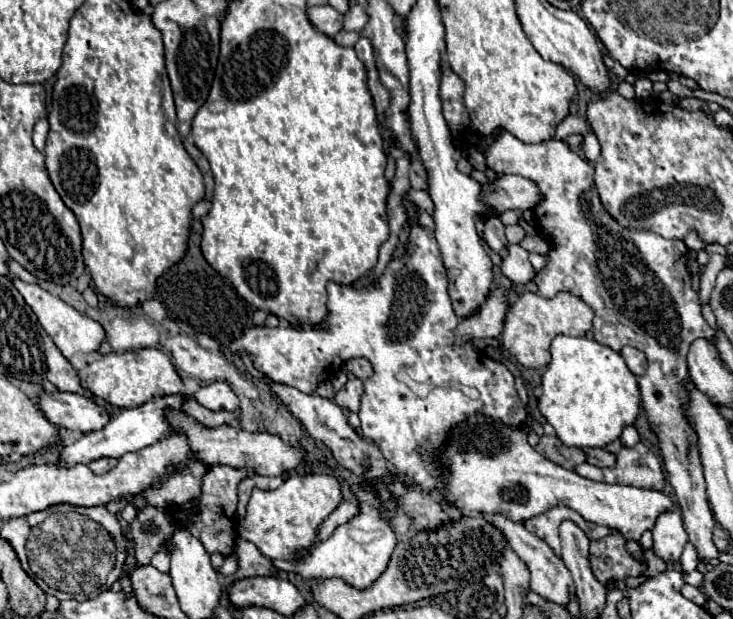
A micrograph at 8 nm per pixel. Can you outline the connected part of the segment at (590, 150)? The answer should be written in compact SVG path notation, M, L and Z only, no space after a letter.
M588 131L588 133L584 135L582 149L584 149L584 155L586 155L586 159L588 159L590 163L594 163L594 161L598 159L598 155L600 155L600 143L598 143L598 139L596 139L596 135L594 135L592 131Z

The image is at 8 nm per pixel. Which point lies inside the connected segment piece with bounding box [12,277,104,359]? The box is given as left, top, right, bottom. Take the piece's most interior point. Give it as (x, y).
(73, 332)

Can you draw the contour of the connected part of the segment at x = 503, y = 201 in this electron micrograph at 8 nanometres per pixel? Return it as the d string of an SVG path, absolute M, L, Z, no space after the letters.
M500 175L492 185L484 185L482 197L486 205L500 215L508 209L534 209L542 201L542 193L538 185L526 177L518 175Z

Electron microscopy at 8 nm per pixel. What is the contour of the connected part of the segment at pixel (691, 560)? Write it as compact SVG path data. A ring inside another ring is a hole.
M692 543L686 545L686 549L684 549L682 557L680 557L680 565L682 565L682 573L684 573L684 575L686 575L686 573L692 573L692 571L696 569L698 559L696 559L696 549L692 547Z

